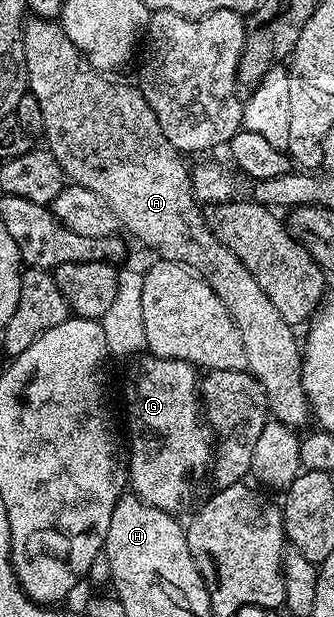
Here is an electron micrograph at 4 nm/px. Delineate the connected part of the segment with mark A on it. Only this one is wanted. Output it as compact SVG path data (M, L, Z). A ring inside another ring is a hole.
M38 18L28 19L23 25L23 41L27 86L40 104L41 114L45 114L45 144L63 168L63 175L70 183L85 186L85 190L93 190L97 198L105 198L105 206L113 210L116 221L122 227L124 224L145 247L152 248L158 259L185 264L203 277L213 294L221 298L225 310L229 310L241 334L247 359L246 371L262 386L268 413L287 427L303 430L307 420L312 419L312 411L302 385L304 349L301 347L300 337L295 337L296 329L287 324L285 318L278 313L269 300L269 294L265 294L265 290L257 286L257 278L249 274L241 258L230 252L215 237L213 230L209 230L204 209L191 188L191 173L188 166L183 165L184 157L171 145L169 138L165 138L161 122L157 122L157 114L153 114L142 92L138 87L131 85L130 88L119 80L110 80L110 75L94 68L83 57L81 50L77 50L77 46L69 42L62 23Z

